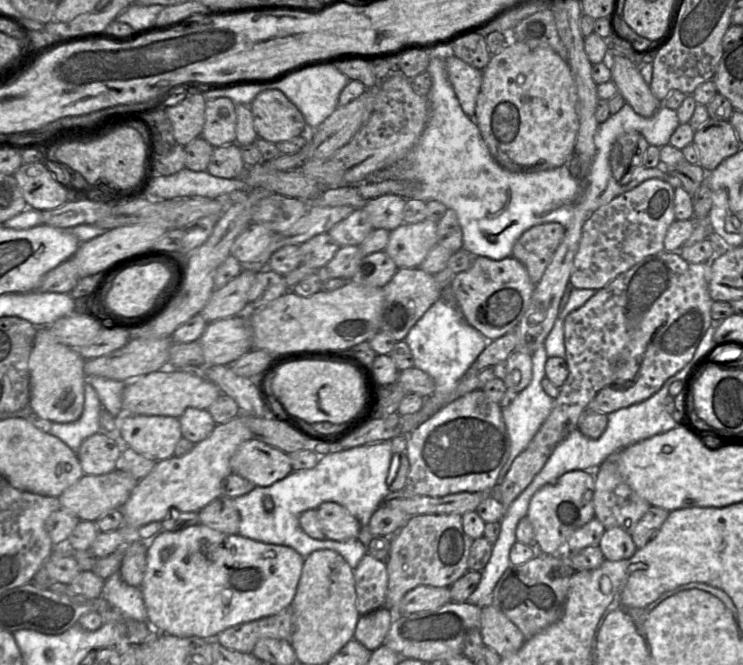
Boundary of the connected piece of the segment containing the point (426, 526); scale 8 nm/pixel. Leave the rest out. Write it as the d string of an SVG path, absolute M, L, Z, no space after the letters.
M422 514L410 518L391 539L385 560L388 586L385 607L396 615L398 605L407 592L418 586L450 587L468 569L473 543L463 530L459 514Z

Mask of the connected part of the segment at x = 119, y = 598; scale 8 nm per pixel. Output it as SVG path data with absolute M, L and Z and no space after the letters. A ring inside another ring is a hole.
M119 572L105 581L101 597L120 610L125 616L136 621L148 622L141 588L126 584L121 579Z

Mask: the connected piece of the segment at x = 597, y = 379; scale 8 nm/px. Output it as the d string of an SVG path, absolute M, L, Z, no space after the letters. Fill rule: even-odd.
M662 251L657 254L648 256L642 261L634 265L628 271L618 275L614 280L607 284L604 288L596 291L596 293L580 308L571 312L564 321L564 343L566 350L566 361L569 369L569 375L565 383L559 388L560 392L554 399L553 409L538 432L535 434L527 448L514 460L504 480L498 483L494 490L494 498L502 504L504 515L513 503L513 501L523 492L530 484L533 478L544 467L555 447L564 440L573 430L578 428L579 420L585 411L602 412L609 414L621 408L626 408L633 404L640 403L661 389L666 380L680 371L693 357L702 337L712 324L711 306L713 300L709 293L709 282L711 279L711 264L704 262L700 264L692 264L685 261L679 252Z

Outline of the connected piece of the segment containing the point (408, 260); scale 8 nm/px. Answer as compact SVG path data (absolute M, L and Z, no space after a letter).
M429 219L414 224L403 223L390 233L385 252L400 268L417 268L425 260L430 250L438 244L437 223Z

